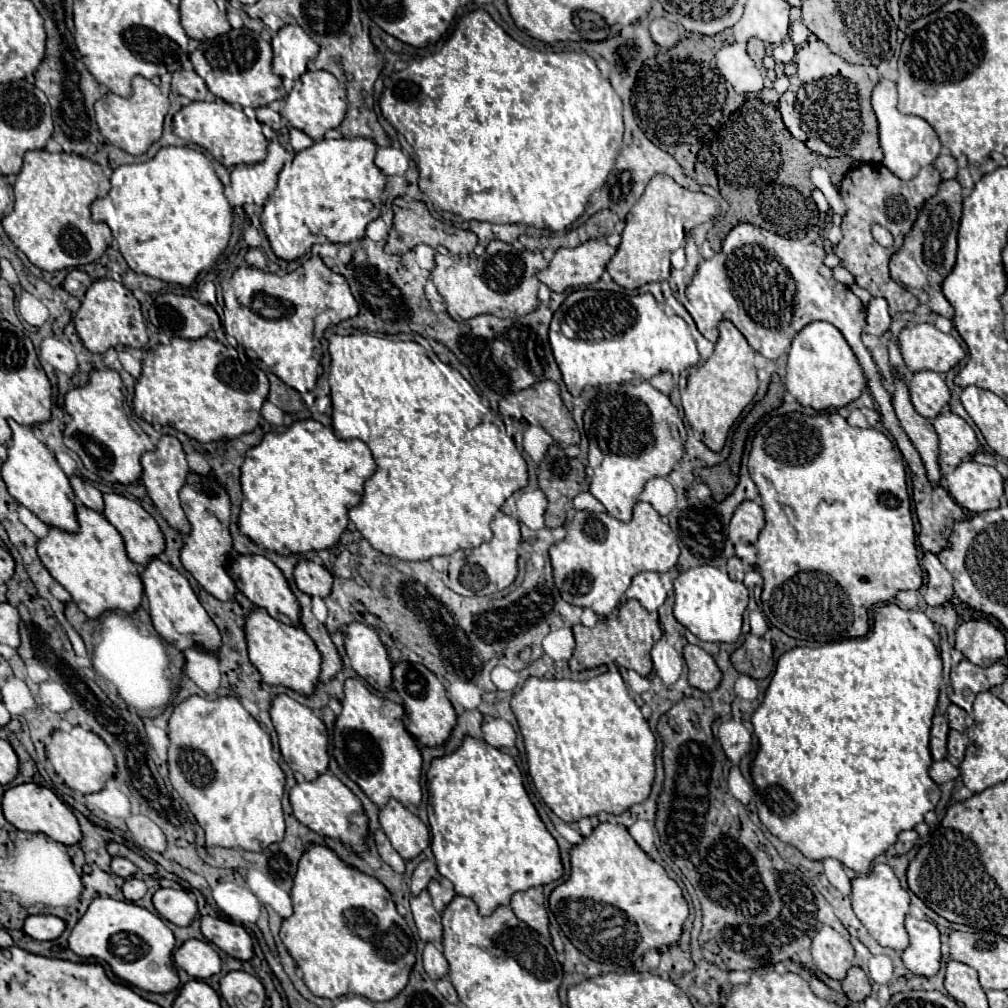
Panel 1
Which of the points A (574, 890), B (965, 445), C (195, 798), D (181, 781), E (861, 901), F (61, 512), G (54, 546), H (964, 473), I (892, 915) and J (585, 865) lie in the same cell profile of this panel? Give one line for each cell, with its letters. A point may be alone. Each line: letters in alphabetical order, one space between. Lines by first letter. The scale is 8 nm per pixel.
A J
B
C D
E I
F
G
H

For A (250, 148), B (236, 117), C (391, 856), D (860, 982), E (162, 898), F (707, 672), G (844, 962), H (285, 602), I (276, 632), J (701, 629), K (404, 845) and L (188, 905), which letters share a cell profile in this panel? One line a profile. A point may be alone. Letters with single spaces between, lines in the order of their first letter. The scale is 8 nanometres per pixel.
A B
C
D
E L
F
G
H
I
J
K

